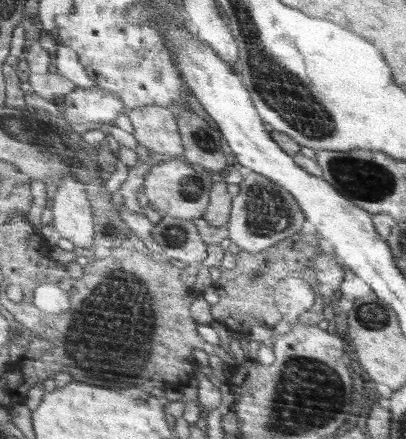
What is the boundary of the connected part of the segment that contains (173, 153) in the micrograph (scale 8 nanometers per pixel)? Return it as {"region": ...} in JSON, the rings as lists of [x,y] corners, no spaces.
{"region":[[[160,105],[128,108],[142,151],[153,159],[176,158],[186,152],[179,122],[171,108]]]}

